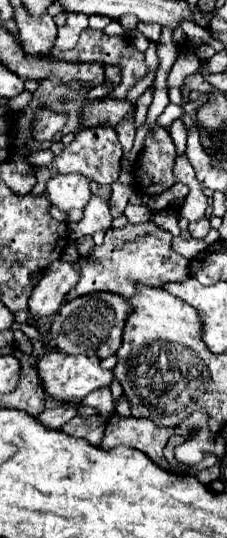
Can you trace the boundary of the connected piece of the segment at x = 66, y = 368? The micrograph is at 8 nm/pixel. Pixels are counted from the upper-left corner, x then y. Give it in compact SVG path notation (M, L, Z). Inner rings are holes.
M55 350L45 352L37 360L35 370L37 370L37 376L39 376L43 390L59 402L81 402L89 392L103 388L103 386L109 386L113 380L113 372L103 370L99 366L97 356L91 356L91 358L89 356L63 356L63 352L55 352Z

